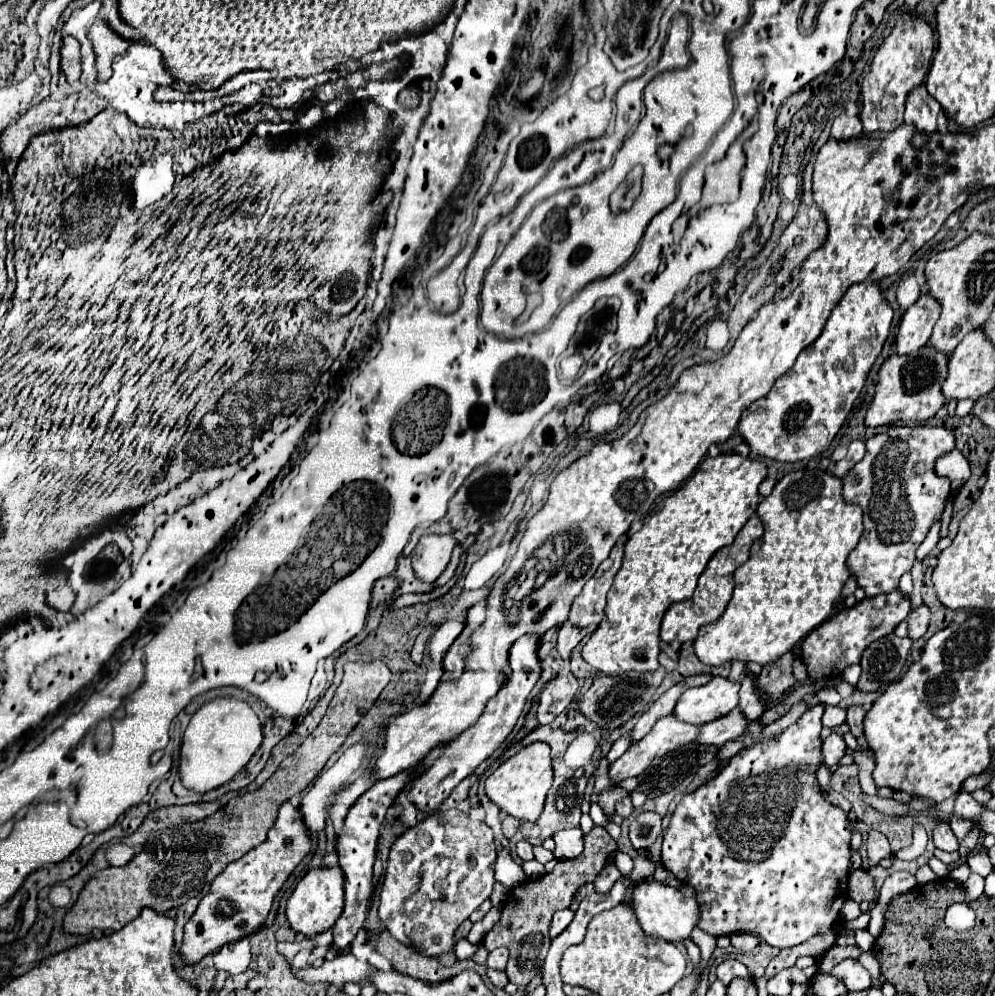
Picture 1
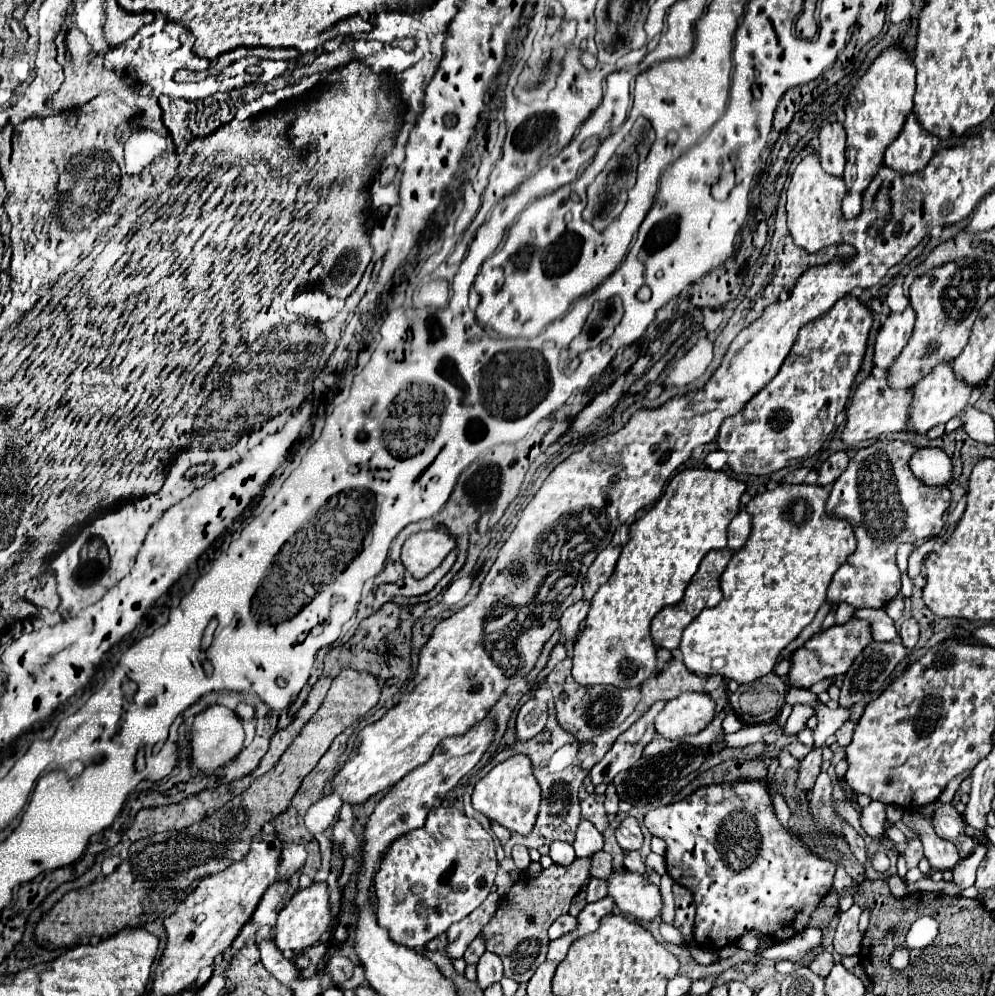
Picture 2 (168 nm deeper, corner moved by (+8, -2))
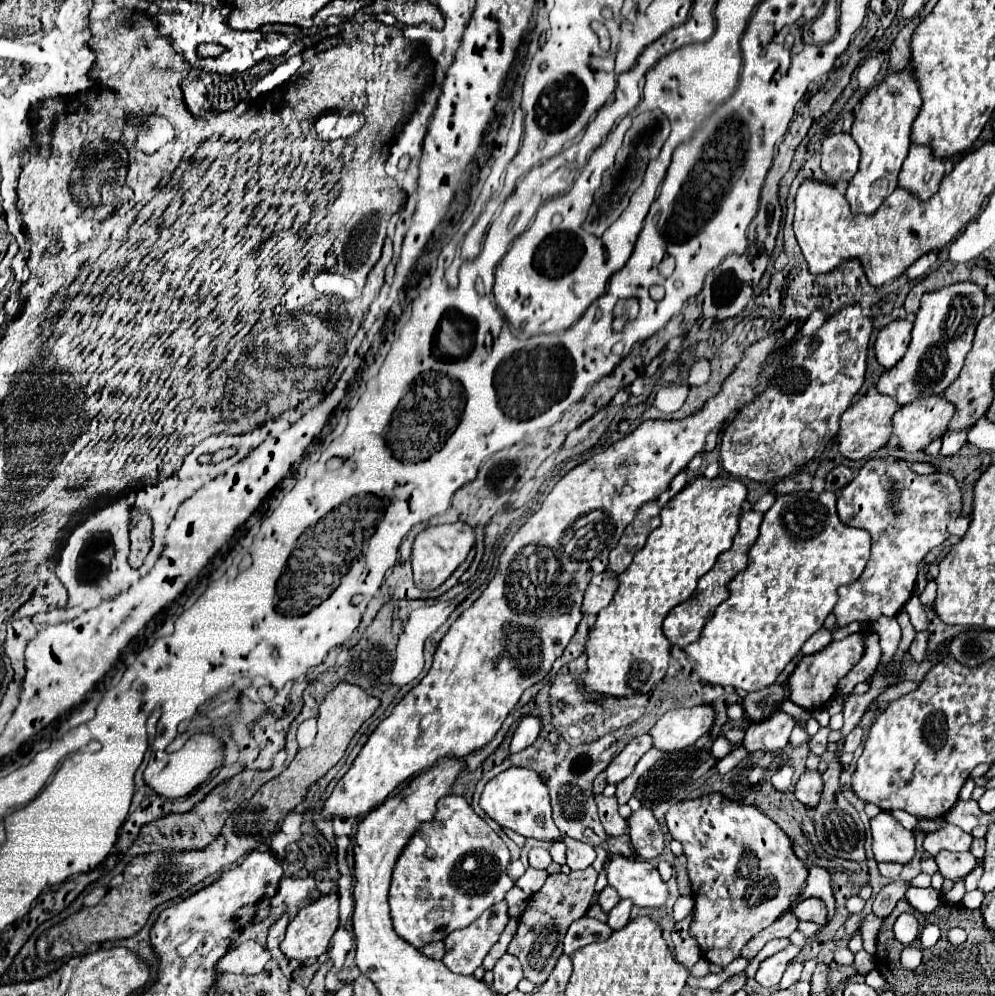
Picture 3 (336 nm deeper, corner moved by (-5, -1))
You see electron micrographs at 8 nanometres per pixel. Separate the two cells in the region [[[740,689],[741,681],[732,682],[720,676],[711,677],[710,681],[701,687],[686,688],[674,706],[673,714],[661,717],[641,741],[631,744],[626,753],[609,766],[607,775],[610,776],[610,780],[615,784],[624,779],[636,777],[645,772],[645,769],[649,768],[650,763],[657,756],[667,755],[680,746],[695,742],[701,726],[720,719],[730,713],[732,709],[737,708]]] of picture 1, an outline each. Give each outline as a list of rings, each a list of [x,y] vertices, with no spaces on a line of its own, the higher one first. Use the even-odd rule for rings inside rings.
[[[711,677],[701,687],[691,687],[682,693],[674,706],[676,719],[690,725],[704,726],[737,708],[741,681],[732,682],[724,677]]]
[[[673,714],[661,717],[641,741],[631,744],[626,753],[609,766],[607,775],[614,784],[636,777],[645,772],[657,756],[667,755],[680,746],[695,742],[699,730],[701,726],[683,723]]]

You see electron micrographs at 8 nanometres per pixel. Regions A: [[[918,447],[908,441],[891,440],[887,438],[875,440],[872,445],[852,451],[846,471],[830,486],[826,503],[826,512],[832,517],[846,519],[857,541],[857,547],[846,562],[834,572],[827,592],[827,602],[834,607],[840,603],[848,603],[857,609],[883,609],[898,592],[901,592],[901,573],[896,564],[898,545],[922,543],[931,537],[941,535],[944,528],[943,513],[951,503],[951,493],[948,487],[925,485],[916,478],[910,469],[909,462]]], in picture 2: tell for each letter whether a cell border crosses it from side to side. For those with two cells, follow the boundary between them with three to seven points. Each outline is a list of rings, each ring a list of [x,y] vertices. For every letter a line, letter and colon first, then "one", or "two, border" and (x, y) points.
A: one

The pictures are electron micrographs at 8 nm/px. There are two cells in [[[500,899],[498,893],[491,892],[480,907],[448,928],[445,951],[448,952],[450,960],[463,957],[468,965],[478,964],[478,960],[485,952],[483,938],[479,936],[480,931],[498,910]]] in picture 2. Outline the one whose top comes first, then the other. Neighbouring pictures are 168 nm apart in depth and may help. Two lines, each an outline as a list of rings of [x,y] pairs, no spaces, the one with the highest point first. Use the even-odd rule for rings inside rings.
[[[491,892],[480,907],[448,928],[448,943],[445,951],[448,952],[450,960],[456,960],[464,956],[468,945],[473,939],[476,939],[476,936],[479,936],[484,924],[490,921],[494,912],[498,910],[500,899],[498,893]]]
[[[476,936],[476,939],[473,939],[470,945],[468,945],[466,948],[466,952],[464,952],[463,958],[468,965],[478,964],[478,960],[480,960],[480,957],[484,952],[485,946],[483,938],[481,938],[481,936]]]

